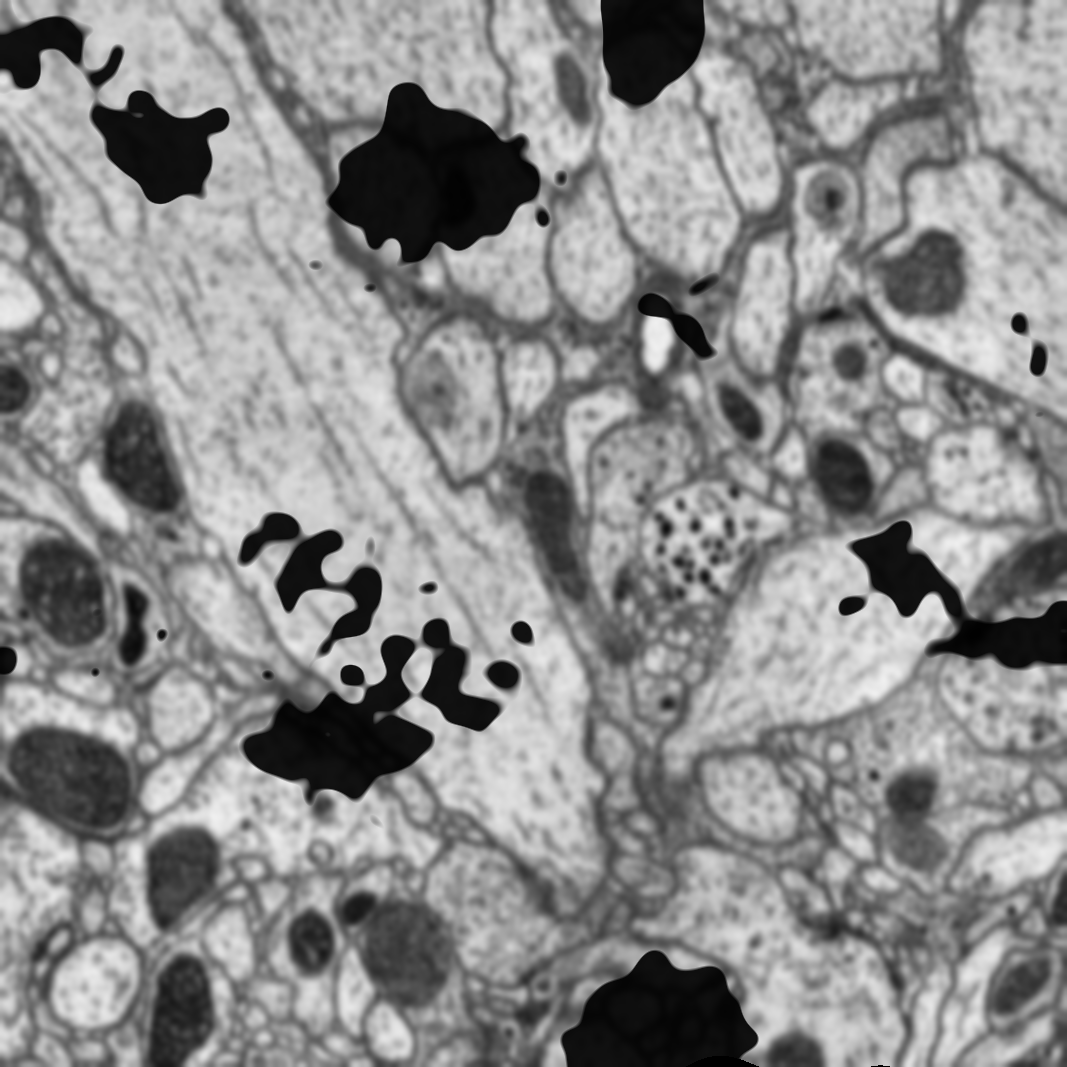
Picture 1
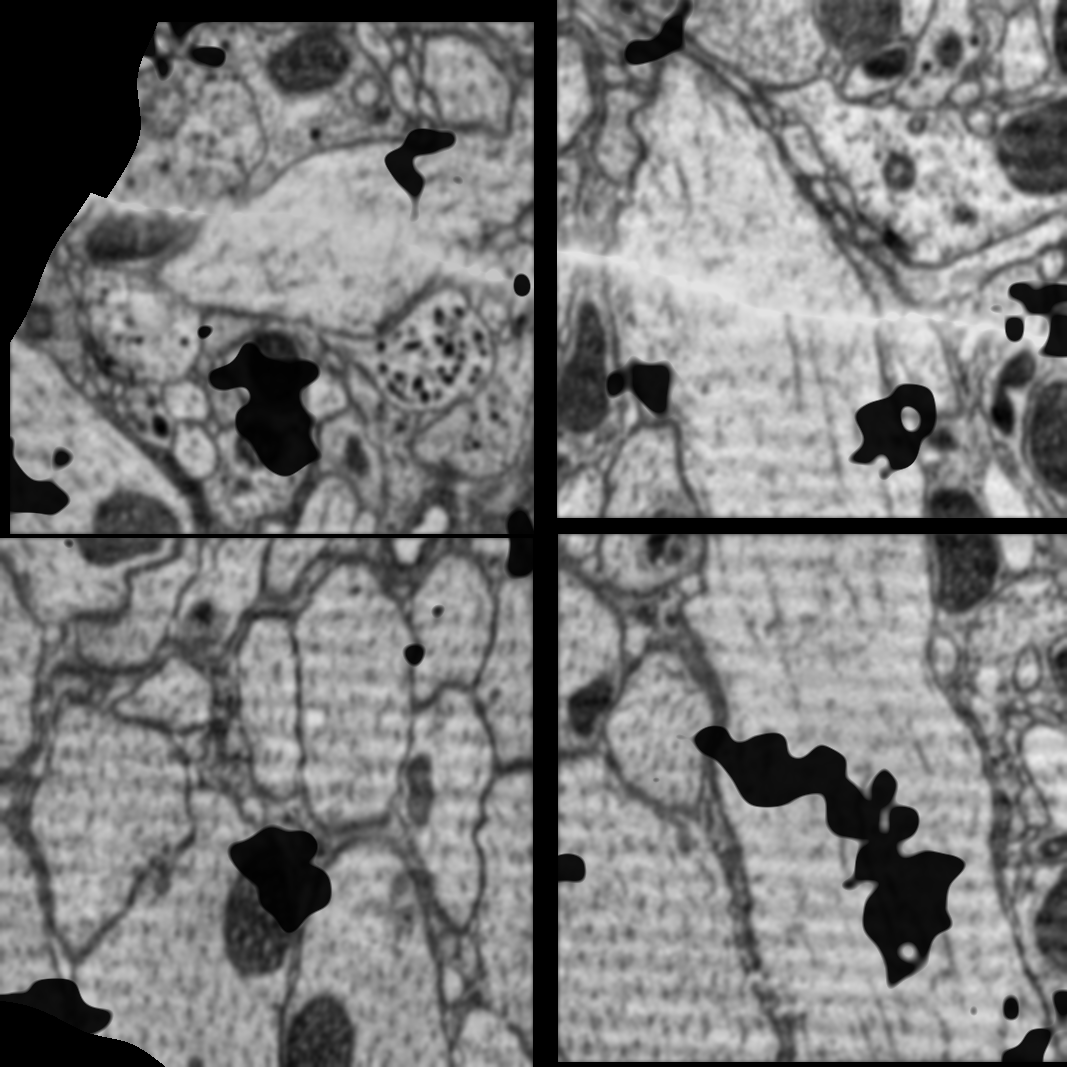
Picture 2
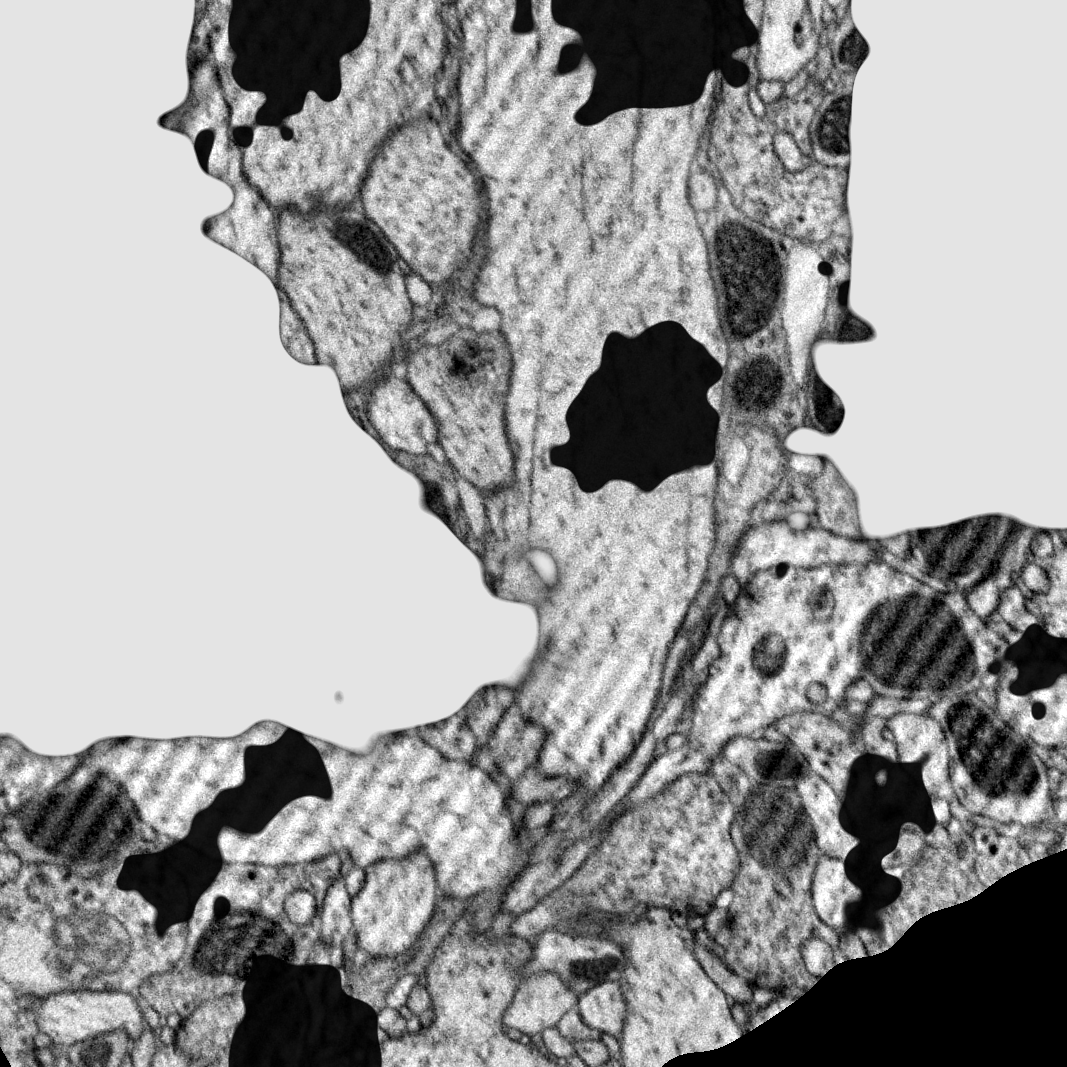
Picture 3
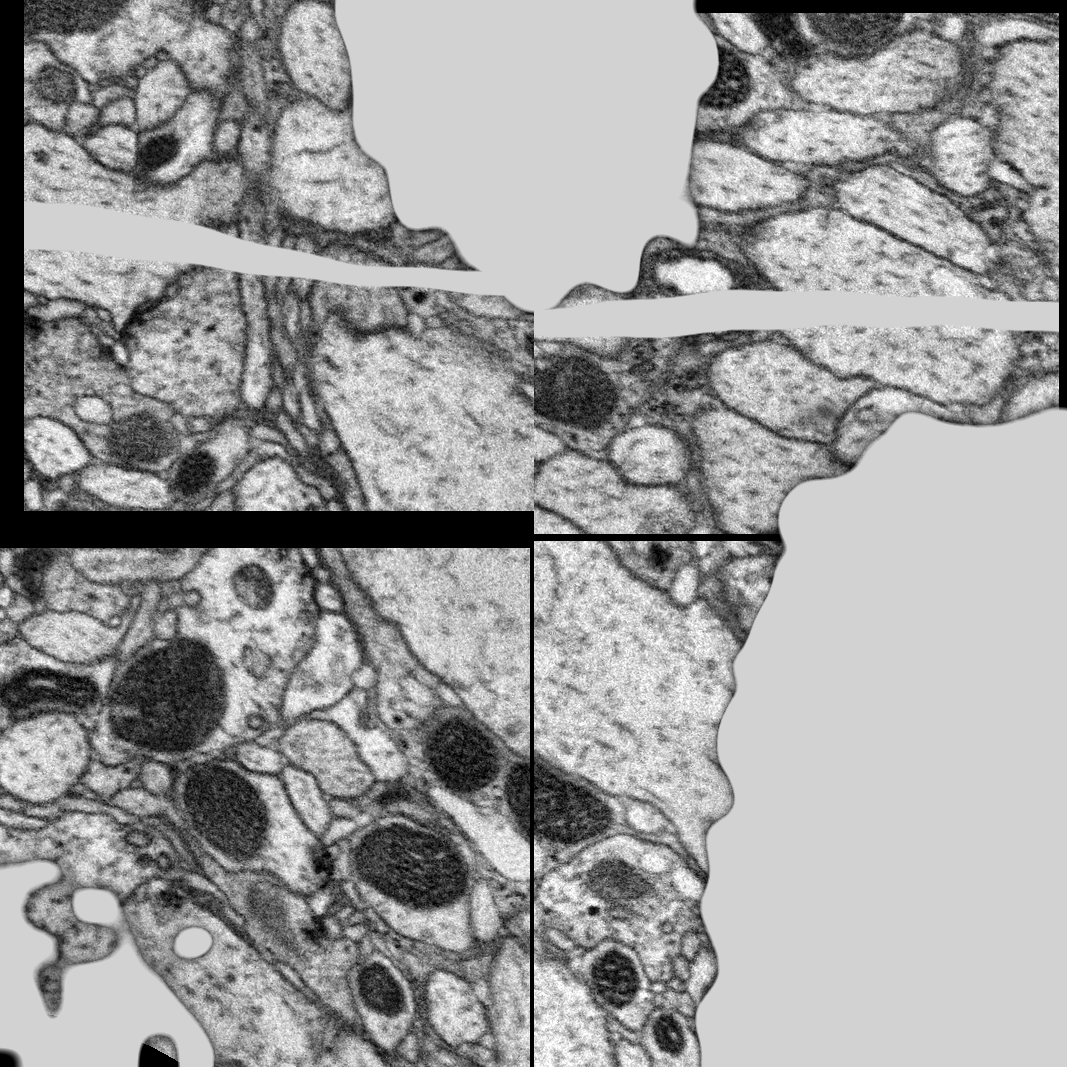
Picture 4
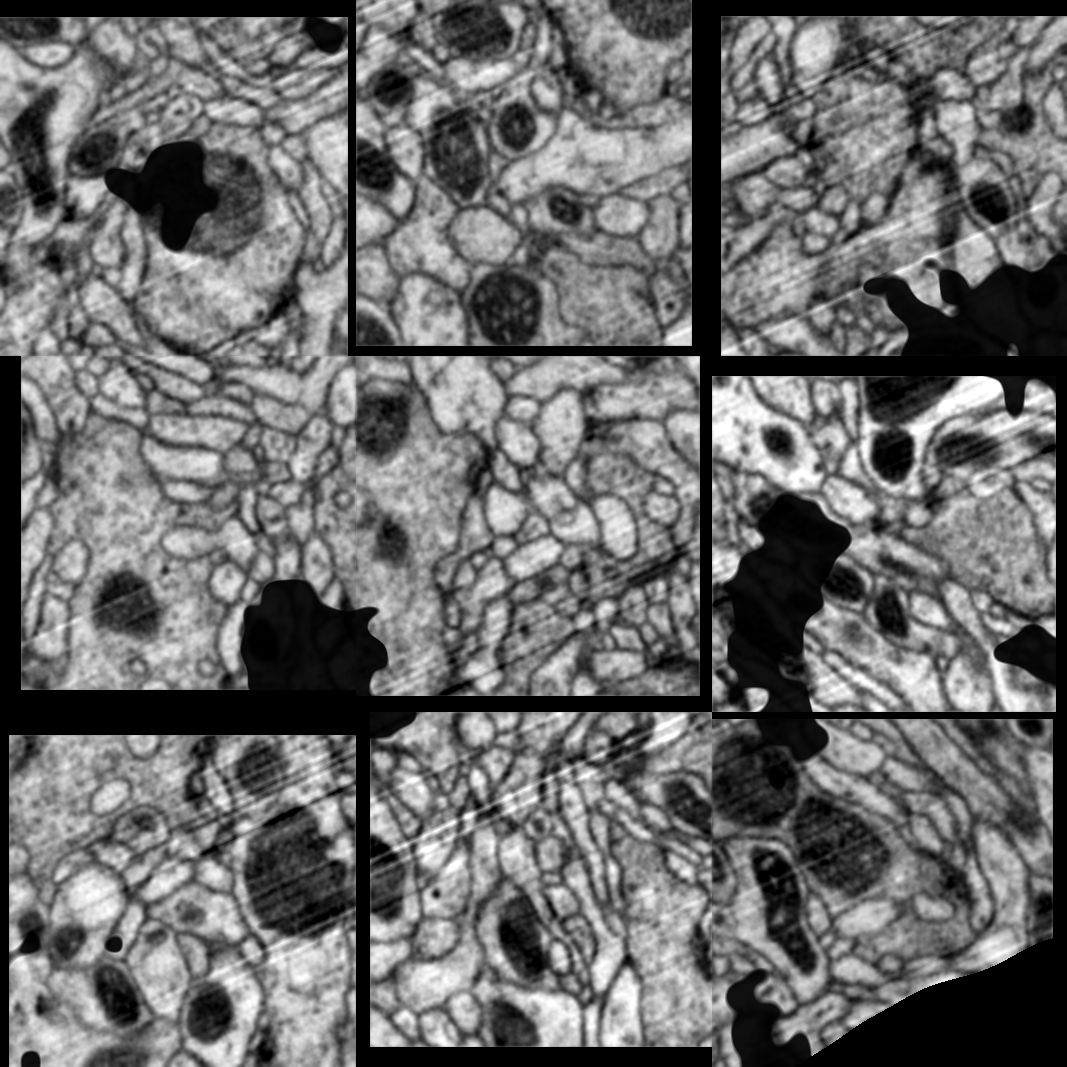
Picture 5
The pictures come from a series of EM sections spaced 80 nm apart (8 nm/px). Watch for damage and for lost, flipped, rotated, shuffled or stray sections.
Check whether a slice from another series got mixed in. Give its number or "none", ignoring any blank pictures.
5

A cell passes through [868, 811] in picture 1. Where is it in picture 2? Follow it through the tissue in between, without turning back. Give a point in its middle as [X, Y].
[378, 46]

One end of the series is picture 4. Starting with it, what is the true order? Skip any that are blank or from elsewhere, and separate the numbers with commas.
4, 3, 2, 1

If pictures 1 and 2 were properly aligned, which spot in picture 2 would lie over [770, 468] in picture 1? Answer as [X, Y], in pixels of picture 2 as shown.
[345, 405]

